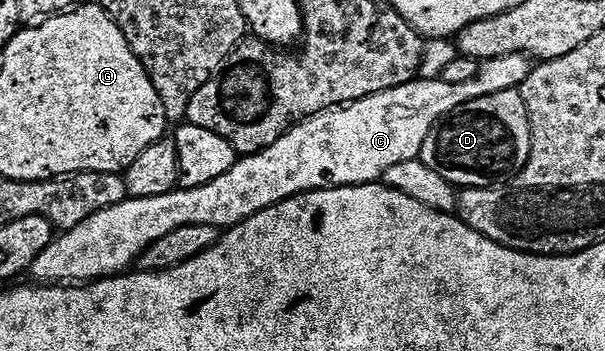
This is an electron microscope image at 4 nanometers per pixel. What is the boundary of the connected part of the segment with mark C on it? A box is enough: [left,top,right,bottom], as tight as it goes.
[29,55,532,285]

